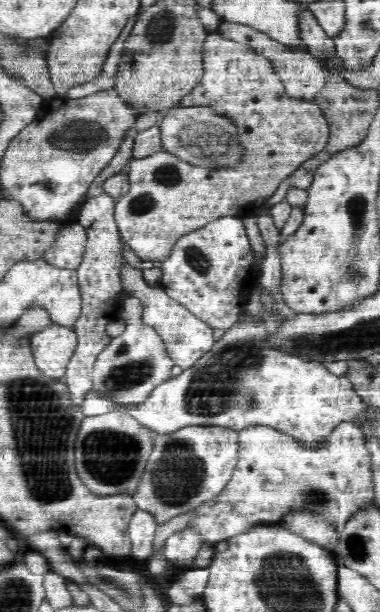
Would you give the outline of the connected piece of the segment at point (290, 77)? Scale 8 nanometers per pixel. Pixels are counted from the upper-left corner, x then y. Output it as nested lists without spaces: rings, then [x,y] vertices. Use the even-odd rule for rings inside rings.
[[[222,20],[219,29],[215,33],[221,35],[222,38],[230,39],[230,41],[253,47],[253,51],[265,56],[271,62],[274,73],[282,81],[282,84],[286,88],[286,94],[289,97],[314,101],[314,96],[322,88],[326,74],[322,71],[319,59],[313,56],[313,54],[309,54],[305,44],[284,44],[280,40],[273,39],[269,34],[253,29],[251,26],[225,20]]]

